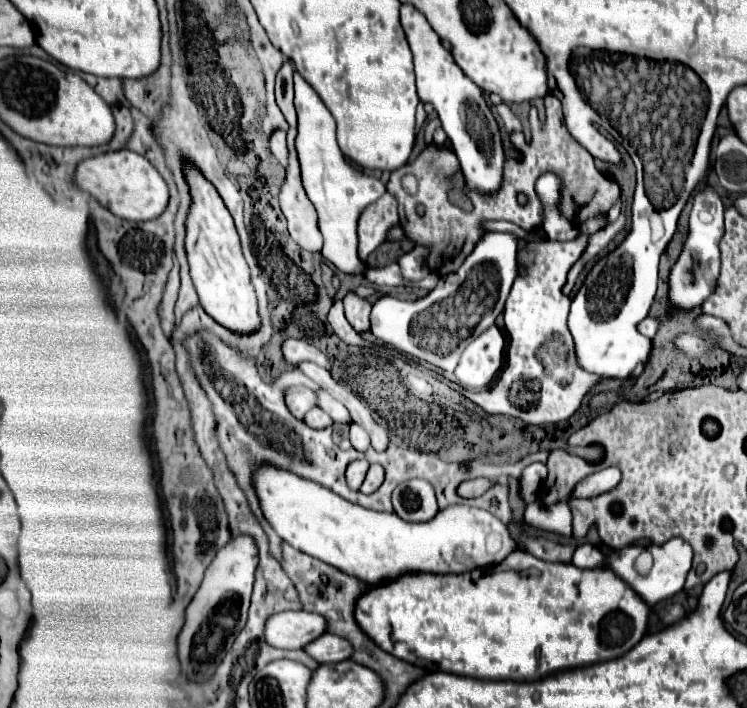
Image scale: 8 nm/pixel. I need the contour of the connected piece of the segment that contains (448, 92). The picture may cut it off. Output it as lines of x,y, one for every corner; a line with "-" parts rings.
410,4
400,8
400,22
414,58
416,88
422,102
432,102
440,116
442,128
454,146
454,152
462,164
464,178
468,186
482,194
492,194
502,182
504,150
498,126
494,126
494,116
486,106
482,90
456,66
452,54
442,48
440,38
434,34
425,16

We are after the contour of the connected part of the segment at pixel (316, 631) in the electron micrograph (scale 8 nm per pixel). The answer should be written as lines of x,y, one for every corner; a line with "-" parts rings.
280,612
266,622
266,640
284,650
302,650
328,630
326,618
314,612

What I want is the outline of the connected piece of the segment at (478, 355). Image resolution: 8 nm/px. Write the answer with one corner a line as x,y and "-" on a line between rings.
496,326
484,330
460,356
454,370
456,382
464,390
484,390
494,380
504,360
504,336

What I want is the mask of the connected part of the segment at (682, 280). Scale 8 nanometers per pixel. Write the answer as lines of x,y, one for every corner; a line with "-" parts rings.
704,188
694,198
694,206
688,220
688,236
682,244
682,252
668,274
668,302
670,312
690,312
702,306
704,300
714,292
720,276
720,250
718,242
724,234
724,206
712,188

